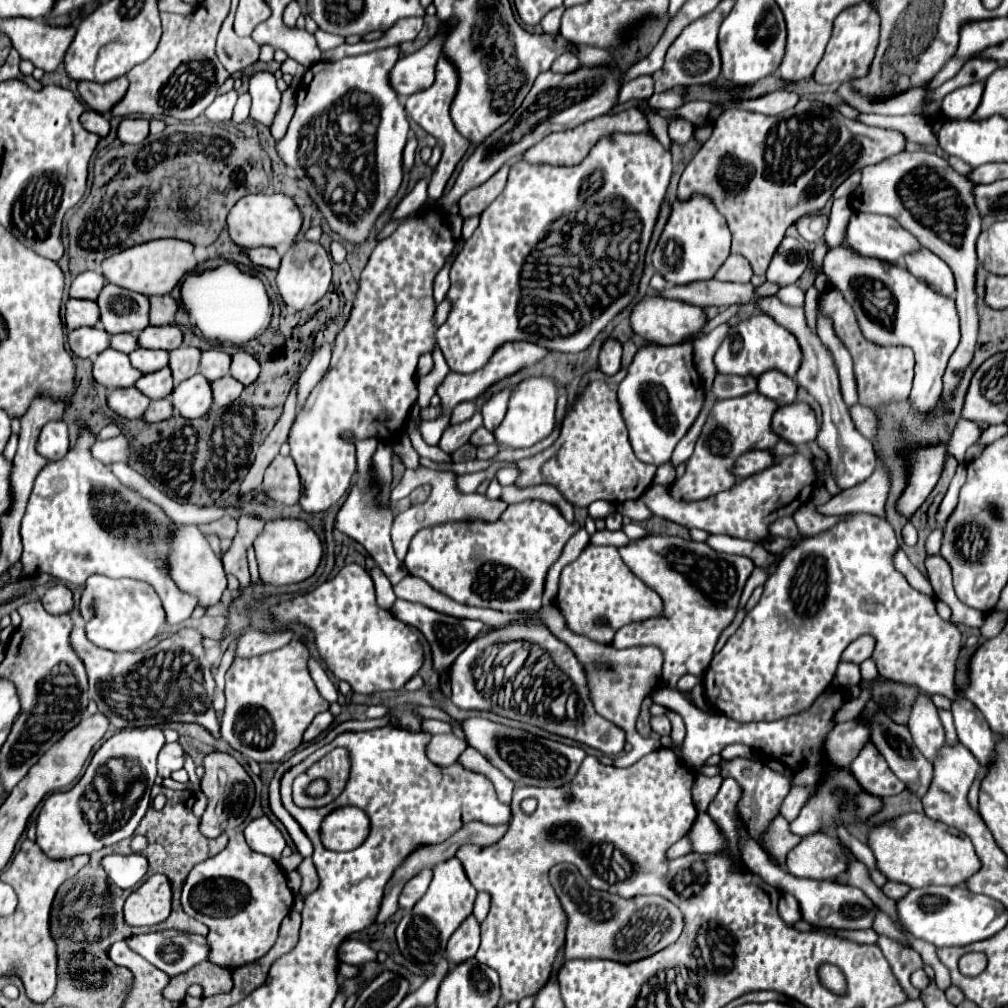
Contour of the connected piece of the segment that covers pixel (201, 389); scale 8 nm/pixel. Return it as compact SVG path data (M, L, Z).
M193 375L191 379L179 383L173 389L173 407L187 419L195 419L195 417L203 417L209 413L211 405L213 405L213 391L211 391L211 383L201 375Z

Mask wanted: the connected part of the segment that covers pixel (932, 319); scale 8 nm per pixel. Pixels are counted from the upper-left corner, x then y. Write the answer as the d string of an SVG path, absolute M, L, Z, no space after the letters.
M831 249L825 255L823 273L831 285L837 285L837 289L845 293L845 301L853 307L865 339L881 347L907 345L913 349L917 365L909 403L917 415L929 415L941 399L945 365L961 339L955 299L935 293L907 269L891 267L881 259L851 255L847 249Z

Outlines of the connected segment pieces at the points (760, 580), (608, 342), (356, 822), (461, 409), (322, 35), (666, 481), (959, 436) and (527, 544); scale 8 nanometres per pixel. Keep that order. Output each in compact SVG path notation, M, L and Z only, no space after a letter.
M755 567L753 569L753 573L751 573L751 577L747 579L747 583L745 583L745 589L743 589L743 595L741 595L741 605L739 607L743 607L745 603L747 603L747 599L751 597L751 593L753 593L753 589L757 587L757 585L765 585L765 581L769 579L769 569L761 569L761 567Z
M607 337L599 351L599 369L605 375L615 375L621 369L621 343L615 337Z
M341 807L323 821L323 845L333 851L351 851L367 837L367 815L357 807Z
M465 401L465 403L459 403L455 409L453 409L453 415L451 415L451 423L461 423L465 419L469 419L471 415L475 413L475 401Z
M315 31L315 39L317 39L321 51L335 49L335 47L339 47L341 43L345 43L345 39L343 39L341 35L331 35L331 33L325 33L325 31Z
M665 461L665 465L659 465L653 481L659 483L659 485L671 485L675 481L675 467L673 467L673 463Z
M961 419L951 435L951 445L953 445L953 455L957 457L959 463L963 463L963 453L969 445L977 443L977 439L983 435L983 429L977 423L971 423L967 419Z
M521 501L509 505L495 521L475 519L475 521L449 521L439 523L433 527L425 527L415 533L411 539L405 567L409 575L425 579L433 589L449 595L451 599L475 605L475 607L489 607L503 613L517 613L517 611L535 611L541 607L541 593L543 583L547 577L549 567L561 557L565 543L577 531L577 523L567 523L559 509L545 501Z

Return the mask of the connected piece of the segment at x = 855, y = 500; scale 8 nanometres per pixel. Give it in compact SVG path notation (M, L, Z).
M877 457L875 471L869 479L855 487L841 491L829 503L817 507L823 515L843 515L843 513L869 513L885 519L885 501L891 489L891 475L881 457Z

